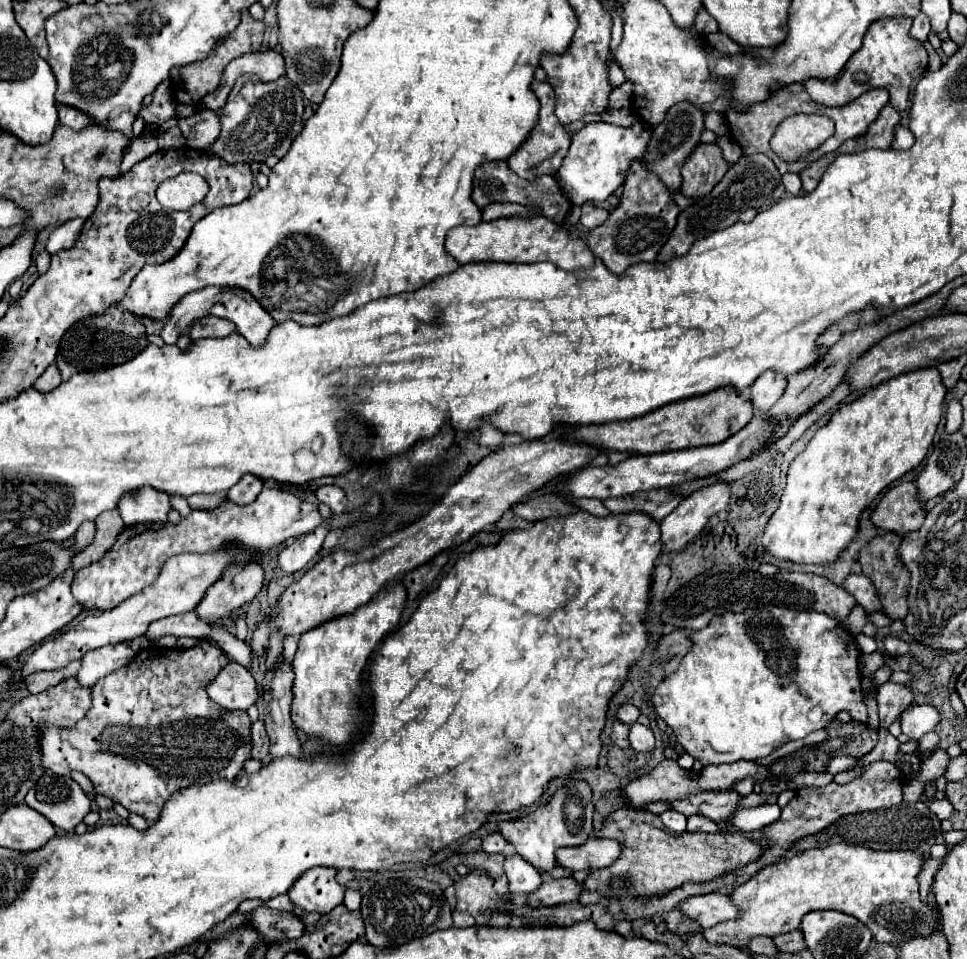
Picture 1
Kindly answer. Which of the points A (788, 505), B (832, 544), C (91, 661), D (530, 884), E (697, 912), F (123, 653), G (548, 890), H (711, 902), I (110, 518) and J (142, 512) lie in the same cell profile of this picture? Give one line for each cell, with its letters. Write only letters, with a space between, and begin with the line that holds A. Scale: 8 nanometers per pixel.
A B
C F
D
E H
G
I
J

